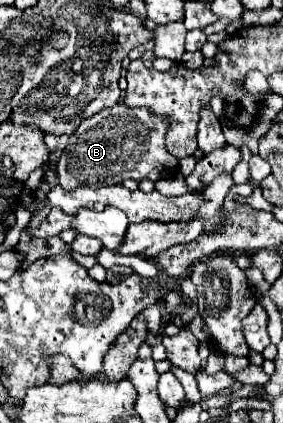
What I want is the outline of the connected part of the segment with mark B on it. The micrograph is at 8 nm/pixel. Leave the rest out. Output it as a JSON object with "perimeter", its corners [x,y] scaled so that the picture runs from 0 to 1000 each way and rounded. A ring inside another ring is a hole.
{"perimeter":[[[410,246],[353,260],[276,298],[219,355],[198,397],[212,440],[226,449],[353,444],[431,435],[452,421],[523,421],[551,430],[565,421],[615,416],[629,407],[629,374],[601,369],[587,355],[587,307],[594,293],[572,279],[537,274],[523,255],[452,255],[438,246]]]}

